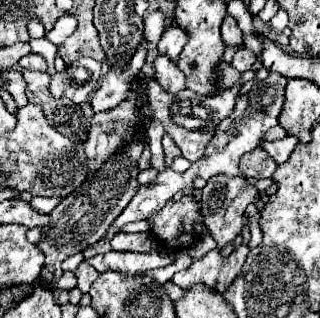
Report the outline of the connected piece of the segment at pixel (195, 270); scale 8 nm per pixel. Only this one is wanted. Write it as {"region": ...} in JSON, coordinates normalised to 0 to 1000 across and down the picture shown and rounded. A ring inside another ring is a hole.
{"region":[[[766,764],[747,783],[734,783],[716,808],[697,808],[666,783],[641,808],[603,821],[591,846],[547,858],[534,884],[566,909],[628,890],[659,915],[697,928],[716,909],[716,896],[728,896],[728,877],[747,865],[772,814],[772,796],[778,796],[778,777]]]}

